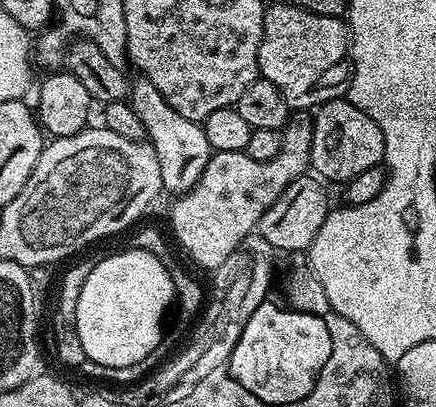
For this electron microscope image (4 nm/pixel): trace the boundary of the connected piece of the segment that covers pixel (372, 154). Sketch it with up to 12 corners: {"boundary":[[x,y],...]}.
{"boundary":[[349,100],[313,113],[311,169],[355,179],[384,159],[383,131]]}

